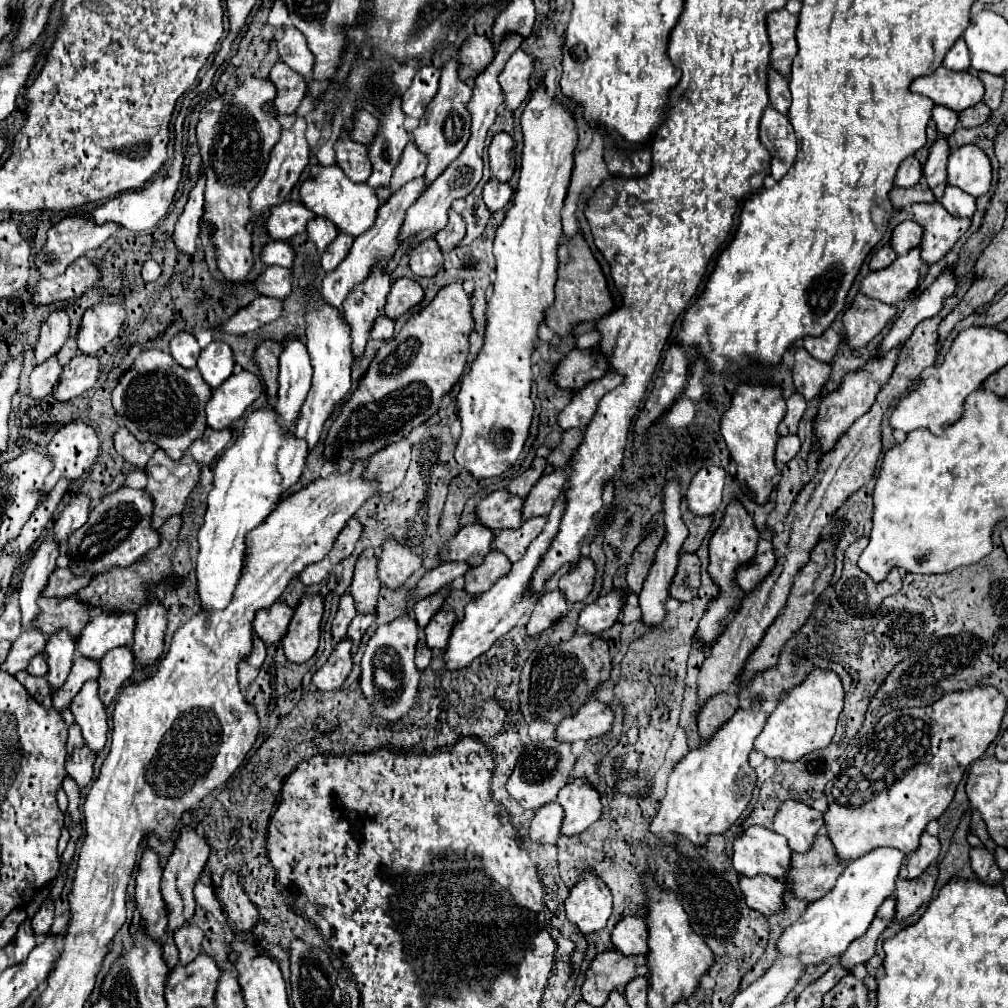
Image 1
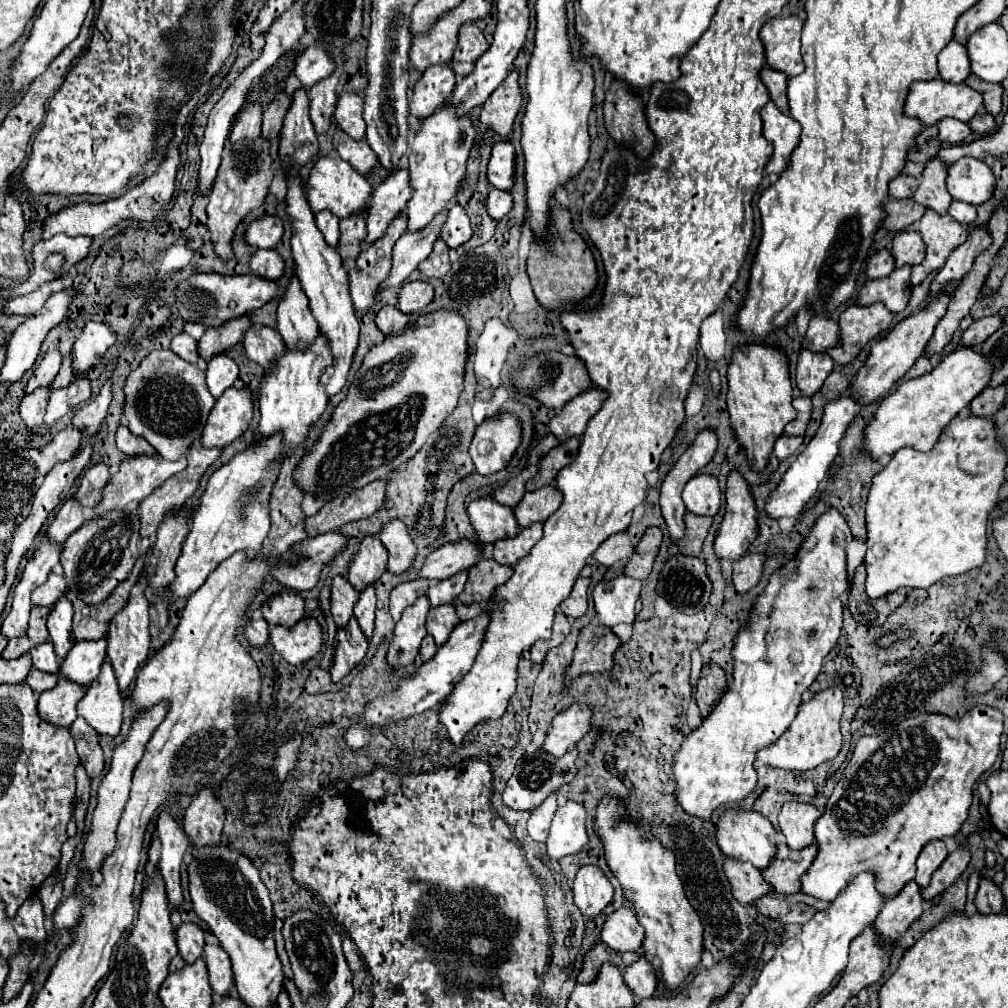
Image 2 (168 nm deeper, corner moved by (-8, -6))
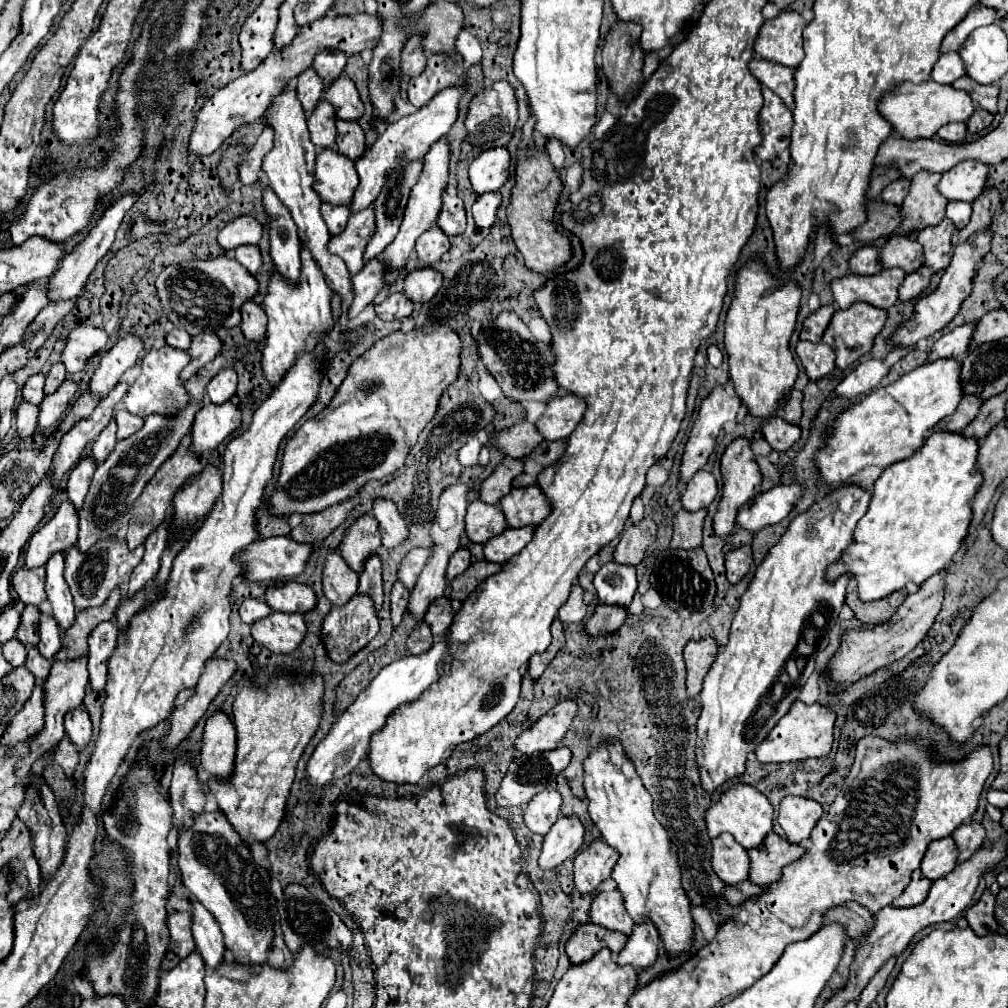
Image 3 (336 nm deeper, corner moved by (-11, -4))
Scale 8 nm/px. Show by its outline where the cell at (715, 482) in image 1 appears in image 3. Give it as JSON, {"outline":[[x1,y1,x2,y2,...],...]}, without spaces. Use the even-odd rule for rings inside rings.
{"outline":[[699,470,685,486,685,494,681,496,681,504,689,512,697,512,707,508,717,496,717,480,711,472]]}

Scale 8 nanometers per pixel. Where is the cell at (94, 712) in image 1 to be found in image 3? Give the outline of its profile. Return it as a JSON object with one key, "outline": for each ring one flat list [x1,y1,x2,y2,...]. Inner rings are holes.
{"outline":[[113,622,99,624,89,634,89,684,95,694,105,690,107,682,107,660,117,644,117,626]]}

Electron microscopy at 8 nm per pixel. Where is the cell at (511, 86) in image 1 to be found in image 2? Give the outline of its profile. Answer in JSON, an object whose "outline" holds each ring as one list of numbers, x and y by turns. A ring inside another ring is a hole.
{"outline":[[512,70,506,76,506,82,502,82,502,86,498,86,494,94,490,94,486,106,482,106,478,122,490,128,494,134,508,138,512,132,512,122,520,110,520,104,522,94,518,86,518,72]]}

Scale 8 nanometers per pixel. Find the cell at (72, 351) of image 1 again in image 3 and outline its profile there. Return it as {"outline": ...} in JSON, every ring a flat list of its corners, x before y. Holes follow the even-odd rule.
{"outline":[[57,362,51,370,49,370,49,374,47,374,47,382,45,382,45,392,47,394,53,394,59,386,61,386,61,382,65,380,65,366,61,364,61,362]]}

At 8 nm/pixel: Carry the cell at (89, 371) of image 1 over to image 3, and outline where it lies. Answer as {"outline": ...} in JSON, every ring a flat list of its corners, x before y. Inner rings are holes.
{"outline":[[65,380,53,394,47,394,39,404,39,426,53,426,67,412,73,396,79,392,79,382]]}

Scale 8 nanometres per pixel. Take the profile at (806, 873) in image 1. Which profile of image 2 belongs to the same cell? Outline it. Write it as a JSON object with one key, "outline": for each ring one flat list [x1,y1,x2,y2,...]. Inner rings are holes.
{"outline":[[778,842,774,862,762,870,762,878,780,894,796,894,800,890,800,876,806,872,818,852,816,844,802,850,790,850,784,842]]}

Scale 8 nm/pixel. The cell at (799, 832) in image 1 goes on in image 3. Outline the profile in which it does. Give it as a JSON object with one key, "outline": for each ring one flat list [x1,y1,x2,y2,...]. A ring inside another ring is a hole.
{"outline":[[785,796,781,802,777,822,787,834,787,840,793,844,801,844,811,836,817,820,823,816,823,808,819,802,803,796]]}

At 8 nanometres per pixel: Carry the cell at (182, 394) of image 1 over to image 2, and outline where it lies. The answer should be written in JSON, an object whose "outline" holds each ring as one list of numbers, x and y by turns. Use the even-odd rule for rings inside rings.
{"outline":[[176,334,170,342,170,350,154,350,150,352,140,366,128,376,124,392,126,406,124,416,128,428,148,440,162,458,178,460,178,456,186,454,190,442,200,438,200,432,206,424,206,418,214,406,214,398,206,390,206,370,198,362,196,340,188,334],[176,354,180,356,176,356],[182,358,186,362,182,362]]}

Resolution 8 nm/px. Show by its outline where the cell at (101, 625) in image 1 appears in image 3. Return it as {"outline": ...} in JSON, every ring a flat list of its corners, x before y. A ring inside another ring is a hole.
{"outline":[[79,656,73,660,55,660,49,680,45,682,45,728,37,734,35,742,33,742,33,756,37,756,37,752,45,752,51,746,55,746,63,736,65,736,65,728,63,728,63,718,69,710,79,708,83,704,85,698,85,688,87,688,87,656]]}

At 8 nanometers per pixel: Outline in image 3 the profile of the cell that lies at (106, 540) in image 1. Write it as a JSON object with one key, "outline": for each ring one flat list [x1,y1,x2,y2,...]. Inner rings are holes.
{"outline":[[115,536,107,540,99,540,93,548,89,548,89,552,81,552,77,546,65,552,65,580,71,588,77,610,101,606,109,598,113,588,129,582,129,576,121,576,121,566,129,560,129,552,131,550,127,542]]}

